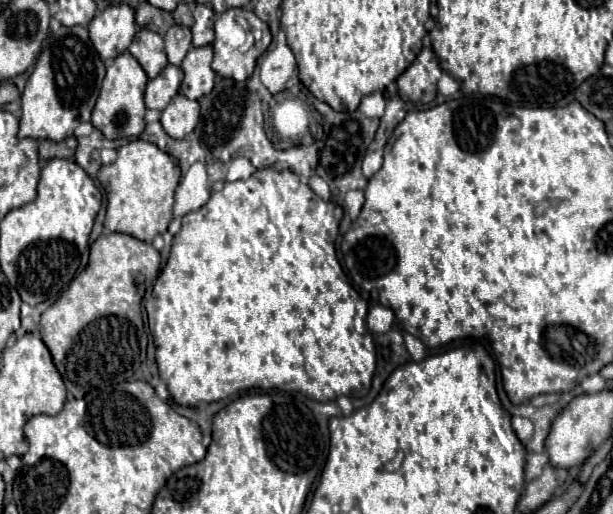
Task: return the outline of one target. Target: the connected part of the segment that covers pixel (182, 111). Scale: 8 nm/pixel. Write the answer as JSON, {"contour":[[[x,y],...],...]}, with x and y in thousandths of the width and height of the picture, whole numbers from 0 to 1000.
{"contour":[[[285,185],[272,212],[263,220],[263,243],[282,270],[302,270],[321,245],[326,232],[326,204],[302,185]]]}

